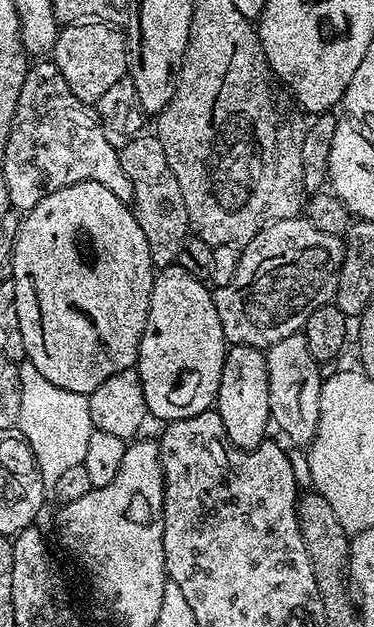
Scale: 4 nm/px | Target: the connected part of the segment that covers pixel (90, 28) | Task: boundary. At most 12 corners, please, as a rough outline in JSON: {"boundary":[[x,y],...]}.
{"boundary":[[67,24],[52,59],[94,106],[128,75],[128,40],[109,24]]}

